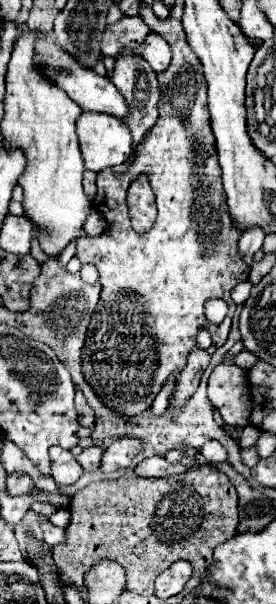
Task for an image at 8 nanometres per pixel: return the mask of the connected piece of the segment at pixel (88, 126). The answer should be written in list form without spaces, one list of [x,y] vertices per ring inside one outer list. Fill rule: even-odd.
[[[83,112],[79,116],[77,136],[85,168],[93,172],[123,164],[133,150],[129,128],[119,118],[99,112]]]

